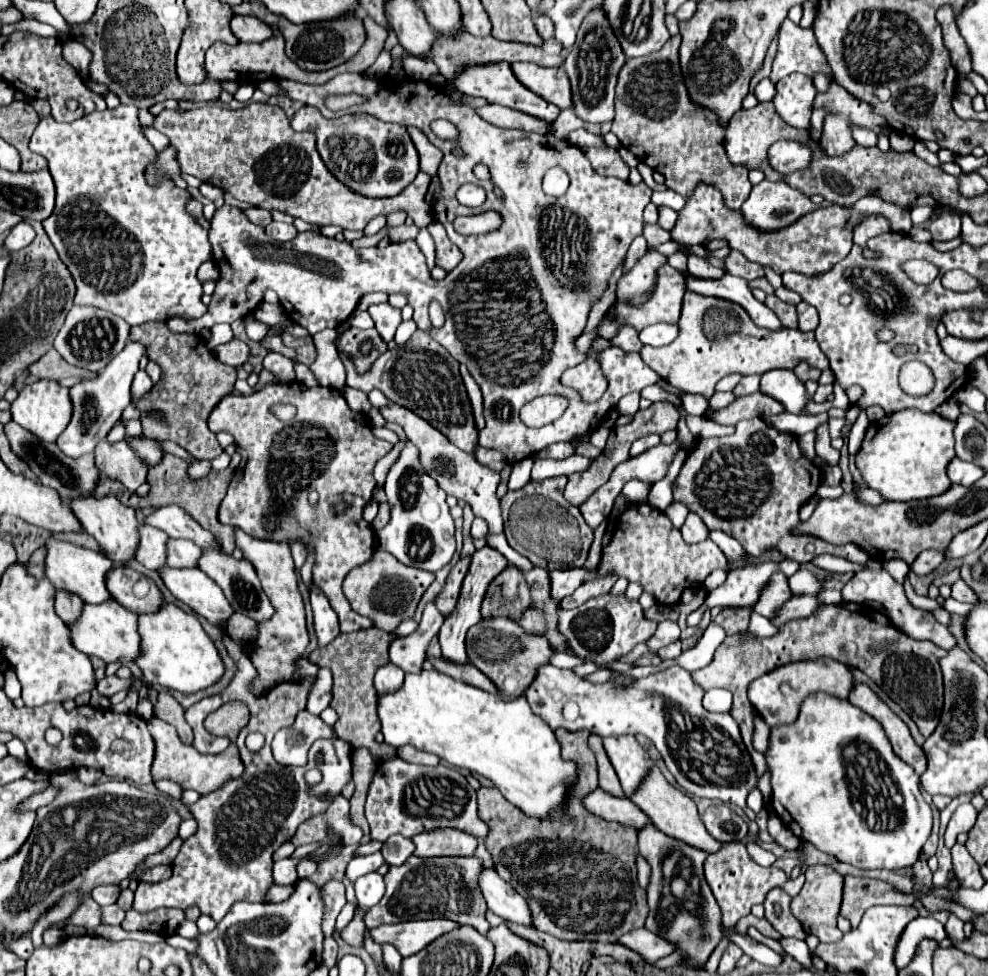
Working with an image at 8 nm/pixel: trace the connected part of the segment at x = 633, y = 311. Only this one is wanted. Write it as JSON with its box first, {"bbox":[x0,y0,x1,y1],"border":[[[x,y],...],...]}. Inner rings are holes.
{"bbox":[617,264,687,330],"border":[[[665,264],[659,268],[659,280],[653,296],[639,308],[631,308],[627,304],[617,304],[617,316],[621,322],[643,330],[645,326],[657,322],[677,322],[681,314],[683,294],[687,292],[687,282],[681,272]]]}

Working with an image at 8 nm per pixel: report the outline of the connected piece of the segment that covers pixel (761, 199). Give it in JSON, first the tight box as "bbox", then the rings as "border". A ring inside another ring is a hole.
{"bbox":[741,182,817,230],"border":[[[767,182],[753,186],[749,198],[743,202],[741,212],[751,226],[759,230],[777,230],[793,224],[803,214],[815,210],[817,206],[793,190],[787,182]]]}

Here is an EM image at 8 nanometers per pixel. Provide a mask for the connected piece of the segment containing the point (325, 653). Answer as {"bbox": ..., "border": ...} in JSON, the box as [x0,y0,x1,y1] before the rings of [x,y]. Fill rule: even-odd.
{"bbox":[309,628,397,762],"border":[[[367,628],[357,630],[349,634],[339,634],[335,642],[329,646],[317,648],[309,654],[309,662],[319,668],[329,668],[333,672],[333,702],[331,708],[335,708],[339,720],[335,722],[333,730],[337,738],[347,740],[351,746],[359,748],[365,746],[371,750],[375,762],[388,760],[397,755],[397,750],[385,742],[375,742],[375,734],[381,730],[381,722],[377,716],[377,694],[373,690],[373,676],[377,668],[389,664],[389,646],[395,640],[395,634],[383,632],[379,628]]]}

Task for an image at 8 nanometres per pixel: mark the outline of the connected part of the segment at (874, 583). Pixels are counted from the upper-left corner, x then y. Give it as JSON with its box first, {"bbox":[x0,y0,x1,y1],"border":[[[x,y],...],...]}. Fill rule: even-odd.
{"bbox":[841,560,957,650],"border":[[[869,560],[869,562],[867,562],[867,568],[865,568],[863,572],[857,572],[857,574],[843,586],[841,594],[843,594],[843,602],[857,602],[857,604],[861,604],[861,602],[865,602],[865,600],[877,600],[877,602],[881,602],[881,604],[885,606],[885,610],[889,612],[889,618],[893,620],[893,624],[895,624],[899,630],[903,630],[907,636],[915,638],[915,640],[929,640],[929,642],[937,644],[937,646],[943,648],[943,650],[951,650],[951,648],[957,646],[957,640],[955,640],[955,636],[949,632],[949,628],[943,626],[943,624],[939,624],[939,622],[935,620],[935,616],[933,616],[929,610],[915,608],[915,606],[907,600],[903,586],[897,584],[897,582],[883,570],[881,562],[877,562],[877,560]]]}

